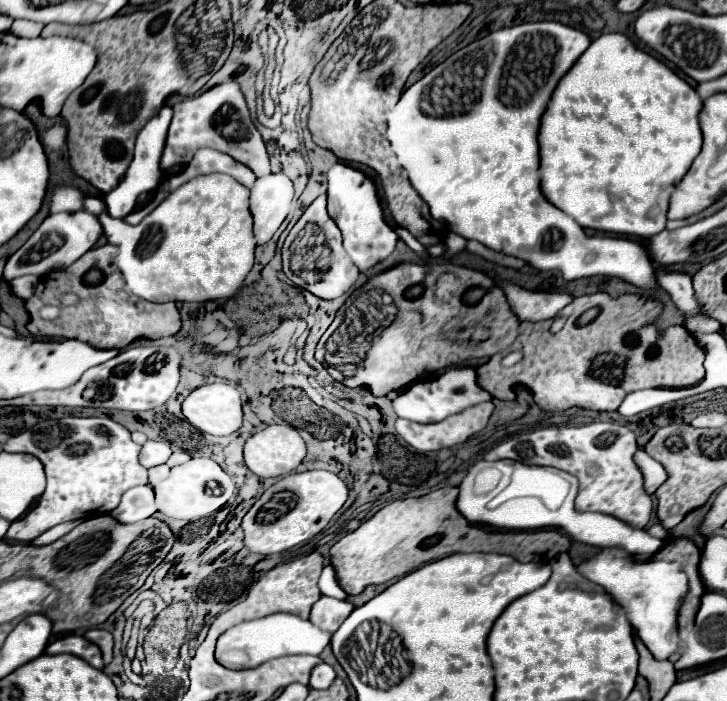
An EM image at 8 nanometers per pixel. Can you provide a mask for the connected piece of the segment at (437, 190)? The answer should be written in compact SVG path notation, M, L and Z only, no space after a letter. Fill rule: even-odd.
M526 22L496 30L458 50L410 86L390 112L386 136L398 162L408 172L410 184L430 206L432 218L446 222L454 234L466 240L478 240L496 252L522 258L538 270L560 270L564 280L600 274L622 278L644 290L656 290L654 264L638 242L612 236L588 236L568 214L554 208L540 192L536 140L540 116L558 80L588 46L590 38L584 32L560 22ZM488 54L494 54L490 64Z

